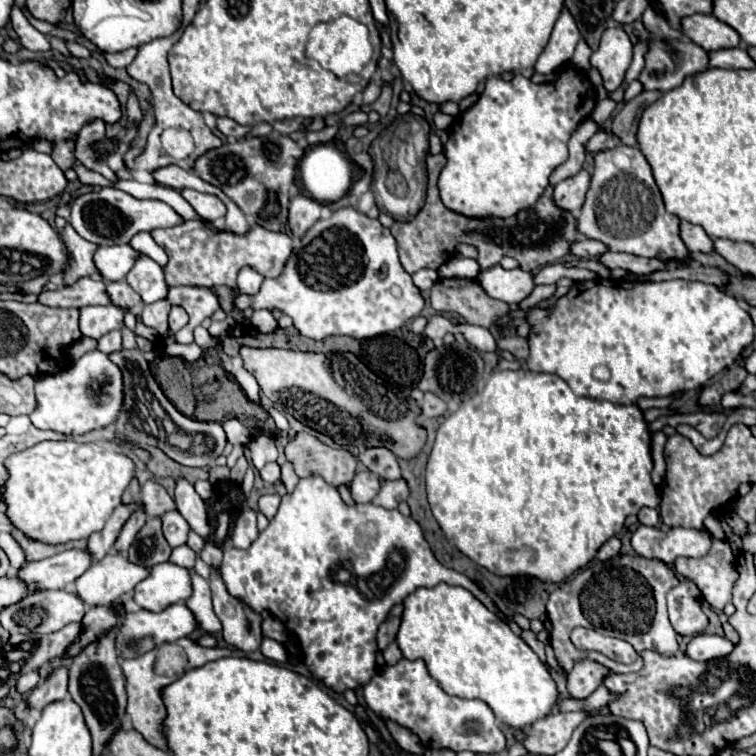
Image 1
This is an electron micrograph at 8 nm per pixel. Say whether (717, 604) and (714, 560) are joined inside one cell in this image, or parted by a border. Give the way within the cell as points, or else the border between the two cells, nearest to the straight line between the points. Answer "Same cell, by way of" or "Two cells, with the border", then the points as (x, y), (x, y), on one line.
Same cell, by way of (724, 585)

